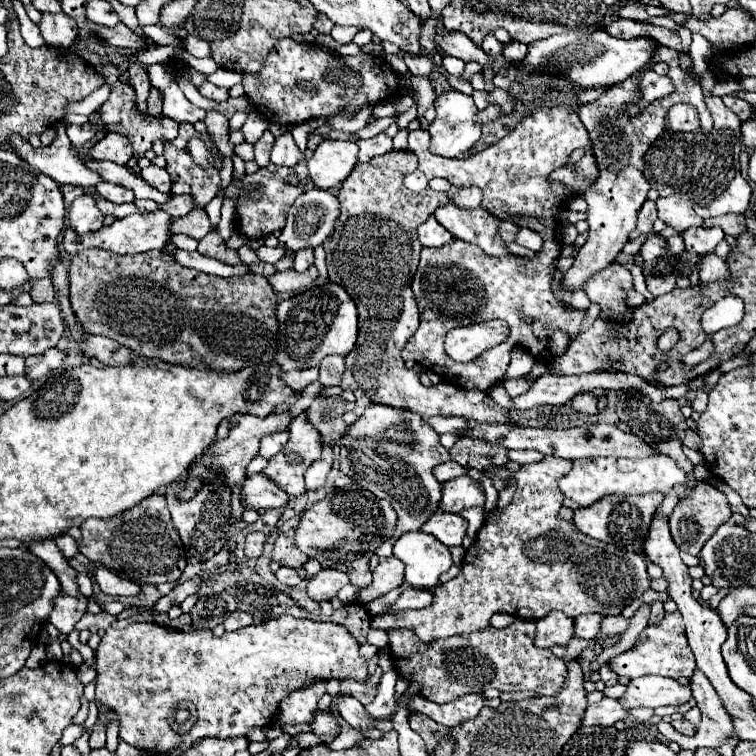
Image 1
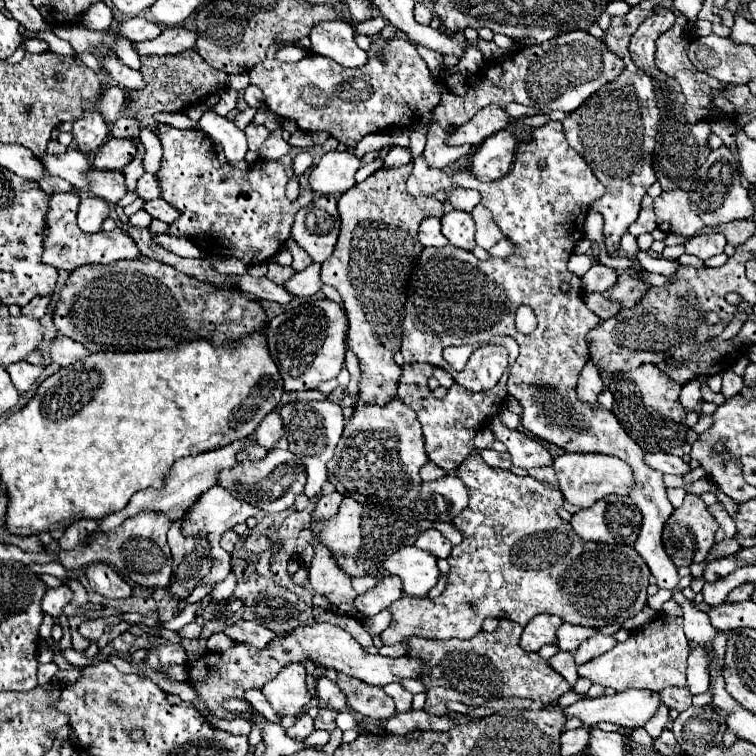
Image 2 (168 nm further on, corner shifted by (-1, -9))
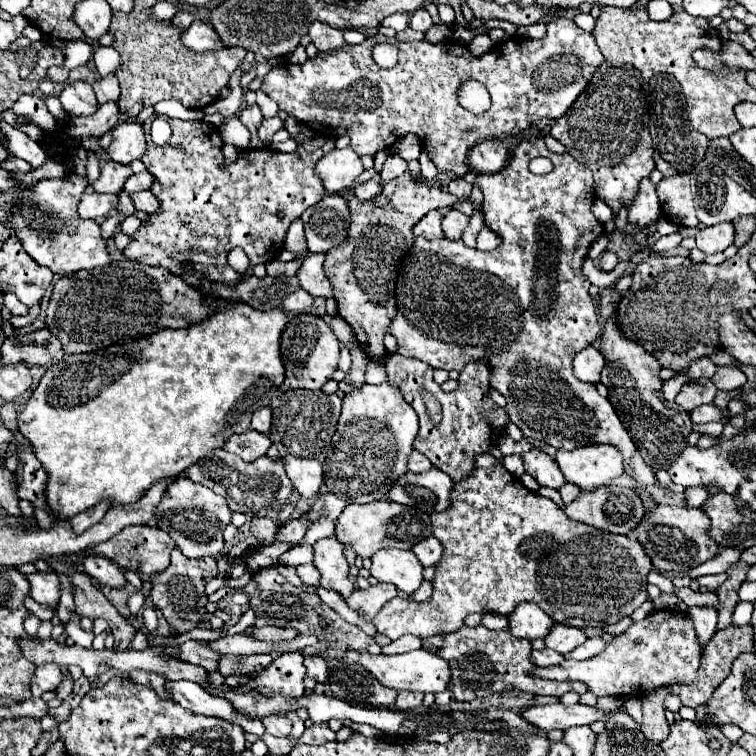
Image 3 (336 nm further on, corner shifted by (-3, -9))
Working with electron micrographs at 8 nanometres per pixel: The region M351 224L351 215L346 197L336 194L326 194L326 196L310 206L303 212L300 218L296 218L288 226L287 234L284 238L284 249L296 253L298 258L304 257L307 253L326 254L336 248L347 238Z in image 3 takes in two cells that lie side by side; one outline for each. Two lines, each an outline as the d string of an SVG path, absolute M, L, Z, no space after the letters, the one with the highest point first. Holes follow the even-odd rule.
M326 196L303 212L301 219L307 244L307 253L326 254L347 238L351 215L346 197Z
M301 217L293 220L291 225L288 226L287 234L284 238L284 249L296 253L298 258L305 256L305 252L307 252L307 244Z

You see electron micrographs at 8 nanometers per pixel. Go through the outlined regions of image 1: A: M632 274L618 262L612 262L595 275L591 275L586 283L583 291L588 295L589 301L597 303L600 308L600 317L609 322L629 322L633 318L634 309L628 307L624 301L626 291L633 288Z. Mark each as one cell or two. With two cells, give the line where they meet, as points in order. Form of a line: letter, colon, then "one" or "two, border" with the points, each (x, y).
A: one

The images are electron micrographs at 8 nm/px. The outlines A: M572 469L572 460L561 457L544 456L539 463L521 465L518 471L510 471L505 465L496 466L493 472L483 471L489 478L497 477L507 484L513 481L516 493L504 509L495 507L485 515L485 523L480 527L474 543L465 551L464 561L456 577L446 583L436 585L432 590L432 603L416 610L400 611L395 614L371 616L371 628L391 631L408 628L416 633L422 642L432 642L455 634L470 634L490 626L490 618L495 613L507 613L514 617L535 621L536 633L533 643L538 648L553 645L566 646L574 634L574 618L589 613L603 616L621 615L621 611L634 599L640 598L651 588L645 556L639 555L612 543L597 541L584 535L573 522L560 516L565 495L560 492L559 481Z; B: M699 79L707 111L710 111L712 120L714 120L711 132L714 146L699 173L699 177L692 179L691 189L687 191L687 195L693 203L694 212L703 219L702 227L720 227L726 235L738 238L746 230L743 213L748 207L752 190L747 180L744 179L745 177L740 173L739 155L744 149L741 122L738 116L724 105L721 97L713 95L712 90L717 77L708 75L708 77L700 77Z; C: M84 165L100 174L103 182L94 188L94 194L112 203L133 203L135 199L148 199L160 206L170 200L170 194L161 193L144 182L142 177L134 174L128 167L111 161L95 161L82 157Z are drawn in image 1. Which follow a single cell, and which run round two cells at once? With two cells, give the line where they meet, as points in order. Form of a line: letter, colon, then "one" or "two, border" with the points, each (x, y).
A: two, border (573, 618), (560, 610), (554, 609), (535, 621)
B: two, border (742, 214), (727, 213), (710, 216), (703, 220)
C: two, border (103, 182), (108, 181), (122, 184), (135, 198)

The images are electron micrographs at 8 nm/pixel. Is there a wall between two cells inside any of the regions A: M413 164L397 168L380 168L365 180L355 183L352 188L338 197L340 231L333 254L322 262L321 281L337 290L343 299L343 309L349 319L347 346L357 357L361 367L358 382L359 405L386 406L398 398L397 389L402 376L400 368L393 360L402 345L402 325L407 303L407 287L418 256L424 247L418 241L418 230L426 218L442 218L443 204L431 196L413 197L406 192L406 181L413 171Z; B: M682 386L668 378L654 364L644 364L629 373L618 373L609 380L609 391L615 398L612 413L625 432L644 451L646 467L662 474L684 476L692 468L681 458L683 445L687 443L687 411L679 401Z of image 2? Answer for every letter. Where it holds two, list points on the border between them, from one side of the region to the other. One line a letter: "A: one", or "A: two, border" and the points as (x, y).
A: one
B: two, border (644, 453), (649, 450), (659, 450), (680, 457)

